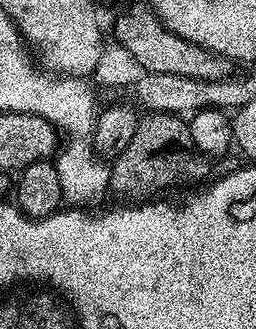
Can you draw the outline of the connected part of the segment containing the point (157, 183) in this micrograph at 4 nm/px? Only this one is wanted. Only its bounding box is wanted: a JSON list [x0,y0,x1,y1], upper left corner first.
[108,113,213,201]

